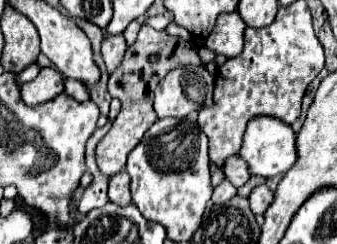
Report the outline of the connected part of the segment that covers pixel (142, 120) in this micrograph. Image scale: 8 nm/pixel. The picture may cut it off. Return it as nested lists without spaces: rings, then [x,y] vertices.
[[[142,26],[138,32],[138,38],[132,46],[128,46],[122,64],[114,70],[114,74],[108,80],[108,92],[110,96],[116,96],[122,102],[120,114],[112,122],[110,132],[98,142],[96,146],[96,162],[98,170],[106,176],[114,176],[124,170],[126,166],[126,156],[128,152],[142,140],[142,134],[158,120],[154,108],[152,108],[152,98],[158,82],[162,76],[180,66],[180,64],[202,64],[196,52],[194,42],[186,42],[176,36],[168,36],[166,32],[152,30],[148,26]]]

